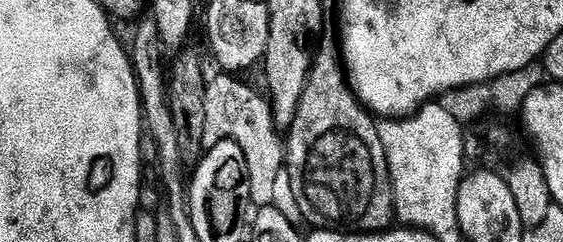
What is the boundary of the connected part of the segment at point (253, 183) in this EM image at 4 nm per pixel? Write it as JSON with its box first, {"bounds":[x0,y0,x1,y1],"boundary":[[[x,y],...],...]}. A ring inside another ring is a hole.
{"bounds":[203,75,283,208],"boundary":[[[227,75],[215,76],[208,82],[206,91],[206,129],[203,134],[203,145],[206,150],[215,147],[222,139],[237,142],[243,151],[248,169],[248,185],[250,186],[250,204],[254,208],[270,207],[276,202],[276,185],[280,182],[283,169],[283,147],[281,137],[275,126],[270,102],[259,97],[249,86],[239,83],[237,79]],[[215,117],[230,117],[229,121],[218,125]]]}

